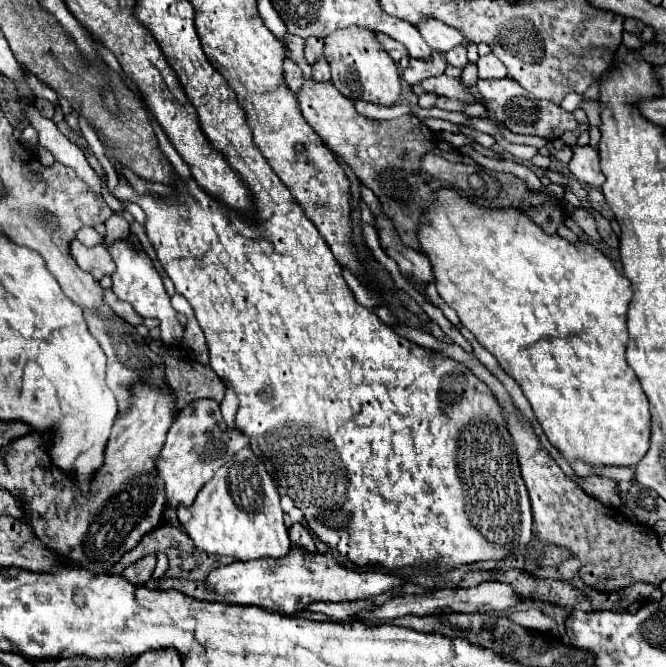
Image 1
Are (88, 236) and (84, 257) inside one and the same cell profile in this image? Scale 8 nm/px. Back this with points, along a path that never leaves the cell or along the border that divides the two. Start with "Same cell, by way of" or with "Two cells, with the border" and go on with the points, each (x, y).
Two cells, with the border (75, 237), (82, 244), (84, 244), (84, 246), (87, 247), (94, 247), (98, 244), (105, 244)

